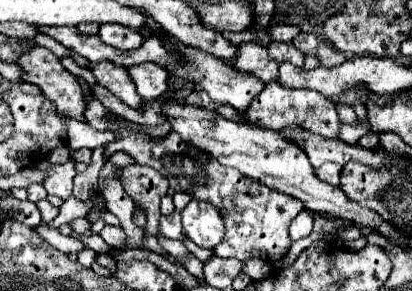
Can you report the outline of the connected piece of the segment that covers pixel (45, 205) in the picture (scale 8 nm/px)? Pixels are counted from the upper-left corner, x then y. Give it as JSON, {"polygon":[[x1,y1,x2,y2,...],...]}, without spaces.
{"polygon":[[44,199,39,202,39,211,41,212,41,218,43,223,48,223,53,220,59,213,59,209,53,206,48,200]]}

